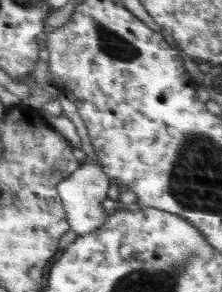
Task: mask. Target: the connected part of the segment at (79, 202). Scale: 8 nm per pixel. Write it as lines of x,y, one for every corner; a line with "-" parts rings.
84,155
80,159
80,164
70,176
62,179
56,188
58,188
58,196
62,200
62,208
64,208
64,216
70,224
70,230
75,232
77,236
84,236
94,232
96,228
102,226
109,214
102,207
102,201
106,200
109,182
106,174
102,172
98,161

